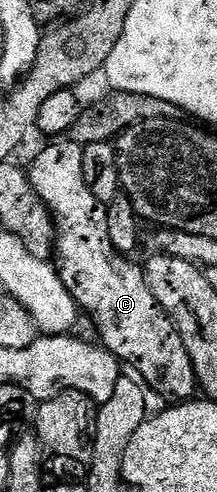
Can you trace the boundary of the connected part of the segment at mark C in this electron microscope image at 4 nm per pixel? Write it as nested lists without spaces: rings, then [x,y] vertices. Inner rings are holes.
[[[60,138],[55,142],[48,142],[48,145],[33,158],[32,168],[27,169],[28,179],[32,181],[34,190],[40,195],[56,222],[54,256],[55,259],[60,259],[58,271],[64,277],[66,290],[70,290],[77,305],[83,311],[85,308],[92,315],[97,330],[104,332],[103,343],[121,365],[128,367],[129,364],[133,368],[131,371],[149,389],[152,387],[158,395],[165,396],[168,402],[187,402],[198,392],[190,354],[186,354],[186,346],[172,324],[172,319],[165,314],[164,309],[154,298],[148,279],[144,276],[144,268],[131,264],[133,261],[127,256],[121,256],[110,242],[108,209],[98,202],[98,198],[94,198],[94,194],[90,194],[90,186],[86,186],[86,178],[82,174],[83,153],[84,145],[76,144],[70,138]]]

